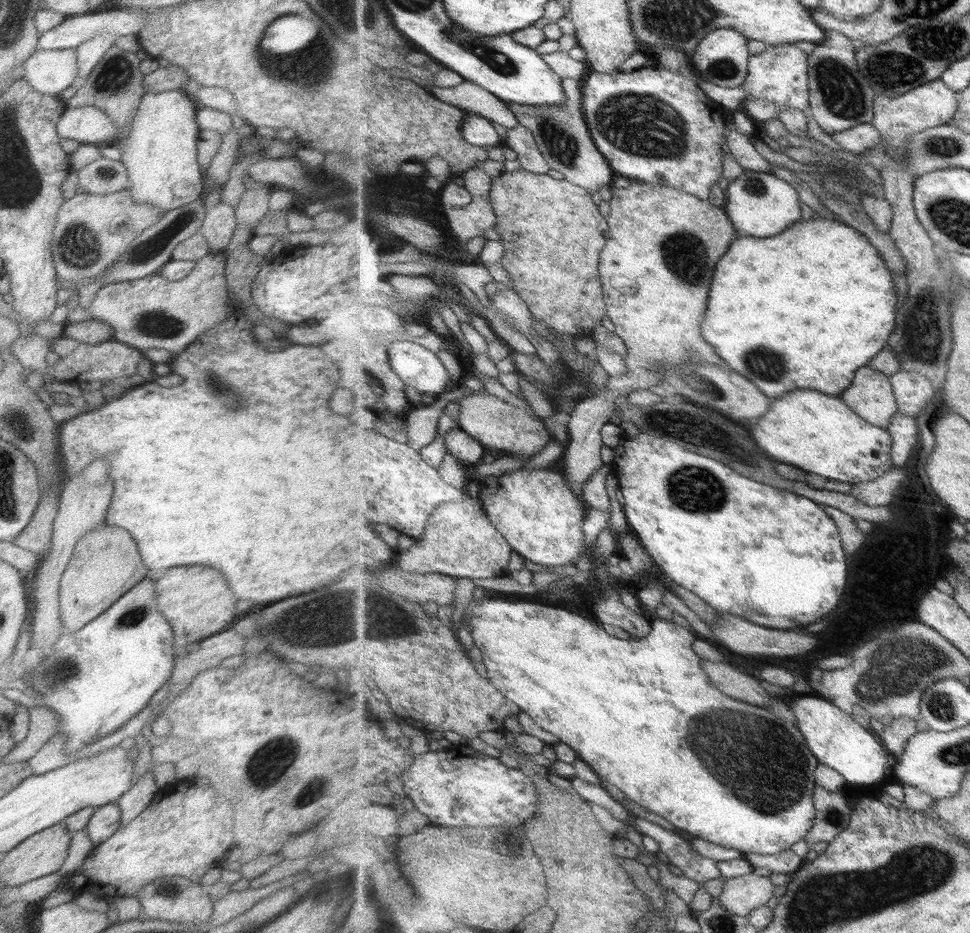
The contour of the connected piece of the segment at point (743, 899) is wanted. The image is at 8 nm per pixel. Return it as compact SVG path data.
M750 874L726 880L726 889L718 898L726 911L749 917L754 910L767 906L776 892L770 877Z

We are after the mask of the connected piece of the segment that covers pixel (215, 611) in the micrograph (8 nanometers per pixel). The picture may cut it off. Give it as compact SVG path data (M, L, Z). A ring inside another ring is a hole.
M176 566L170 568L164 577L156 581L156 594L158 594L158 608L171 624L175 648L175 658L186 657L186 646L191 642L199 642L209 638L214 634L223 632L227 628L234 616L236 616L236 596L228 588L224 576L218 570L212 570L208 566Z

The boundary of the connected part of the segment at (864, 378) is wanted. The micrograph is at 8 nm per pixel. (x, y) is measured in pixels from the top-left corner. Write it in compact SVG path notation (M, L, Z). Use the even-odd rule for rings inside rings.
M872 366L865 367L858 372L852 387L840 398L867 422L889 430L900 411L891 378Z

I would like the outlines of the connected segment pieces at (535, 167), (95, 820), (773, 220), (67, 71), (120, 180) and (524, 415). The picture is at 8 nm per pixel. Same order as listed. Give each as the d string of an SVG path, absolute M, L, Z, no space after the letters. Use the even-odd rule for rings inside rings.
M522 123L508 130L504 145L518 154L518 159L526 170L536 174L548 174L553 169L544 157L535 134Z
M116 803L96 807L86 826L87 834L95 846L111 838L120 829L120 807Z
M746 170L742 176L731 182L726 190L726 208L736 225L737 236L758 236L772 238L786 232L798 221L802 221L802 198L800 192L773 173Z
M74 48L34 51L23 66L22 78L48 100L57 100L64 89L76 83L78 76Z
M101 157L79 170L81 191L90 194L112 194L128 188L128 172L121 161Z
M475 392L460 400L460 406L459 427L482 442L490 451L496 451L500 455L531 456L533 458L554 439L544 420L535 418L524 407L516 407L489 392Z

